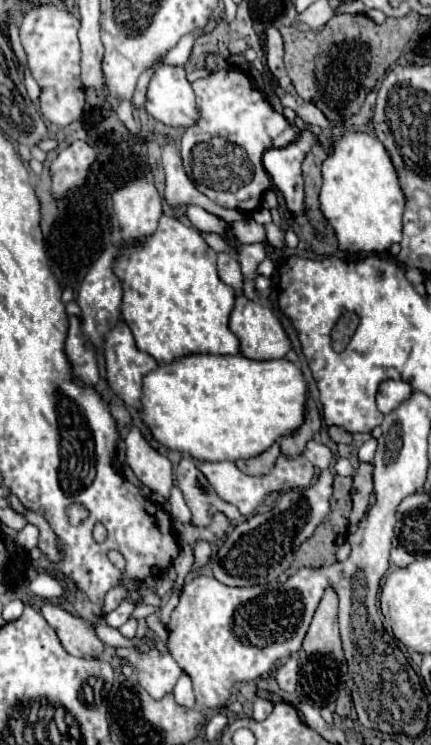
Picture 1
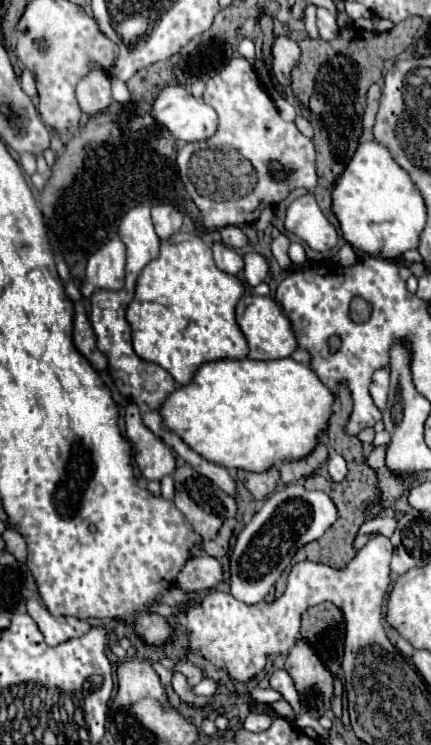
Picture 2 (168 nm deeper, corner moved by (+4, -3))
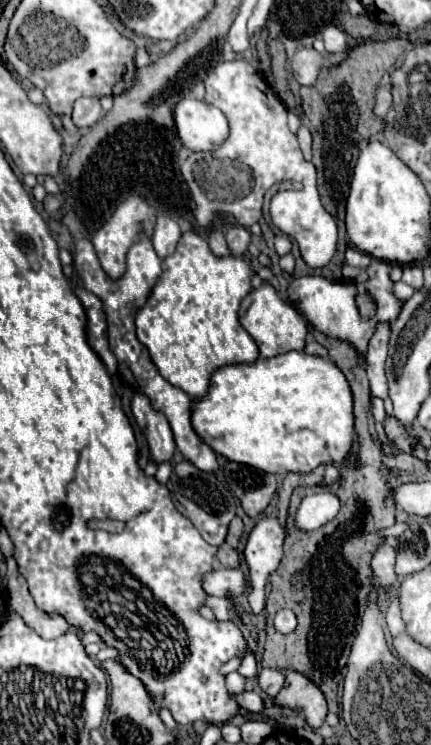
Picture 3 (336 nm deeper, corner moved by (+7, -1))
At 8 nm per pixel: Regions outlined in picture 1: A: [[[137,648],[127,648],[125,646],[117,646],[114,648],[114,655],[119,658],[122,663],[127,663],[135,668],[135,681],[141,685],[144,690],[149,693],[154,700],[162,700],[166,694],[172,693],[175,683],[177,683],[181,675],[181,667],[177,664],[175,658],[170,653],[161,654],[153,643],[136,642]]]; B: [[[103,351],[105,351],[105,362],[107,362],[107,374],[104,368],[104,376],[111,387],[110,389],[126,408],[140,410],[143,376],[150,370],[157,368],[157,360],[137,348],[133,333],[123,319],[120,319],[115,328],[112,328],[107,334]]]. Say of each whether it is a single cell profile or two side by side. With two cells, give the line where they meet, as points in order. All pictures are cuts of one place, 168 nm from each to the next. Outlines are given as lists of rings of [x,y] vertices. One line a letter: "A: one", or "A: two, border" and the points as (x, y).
A: one
B: one

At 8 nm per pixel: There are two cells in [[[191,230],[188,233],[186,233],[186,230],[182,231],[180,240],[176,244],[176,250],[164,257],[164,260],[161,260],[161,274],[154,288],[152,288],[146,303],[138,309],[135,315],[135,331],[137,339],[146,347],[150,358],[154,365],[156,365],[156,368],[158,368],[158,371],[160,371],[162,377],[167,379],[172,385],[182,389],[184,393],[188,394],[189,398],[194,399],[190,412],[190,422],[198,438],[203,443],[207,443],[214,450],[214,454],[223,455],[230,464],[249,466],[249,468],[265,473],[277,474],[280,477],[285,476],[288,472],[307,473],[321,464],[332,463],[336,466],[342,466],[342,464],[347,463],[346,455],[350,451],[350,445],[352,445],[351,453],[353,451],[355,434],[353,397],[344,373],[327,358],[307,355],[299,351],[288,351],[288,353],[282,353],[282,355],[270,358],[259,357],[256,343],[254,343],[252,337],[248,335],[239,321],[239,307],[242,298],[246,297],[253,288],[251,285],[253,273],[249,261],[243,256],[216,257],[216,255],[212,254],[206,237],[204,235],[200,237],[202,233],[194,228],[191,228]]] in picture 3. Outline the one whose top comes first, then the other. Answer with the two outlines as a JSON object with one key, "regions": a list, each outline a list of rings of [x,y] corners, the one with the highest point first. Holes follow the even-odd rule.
{"regions":[[[[194,228],[182,231],[176,250],[161,260],[161,274],[144,306],[135,315],[137,339],[146,347],[162,377],[182,389],[189,398],[202,398],[208,392],[212,373],[224,365],[253,363],[259,356],[258,347],[239,321],[243,297],[253,288],[252,270],[246,257],[216,257],[206,237]]],[[[288,351],[288,353],[282,353],[282,355],[276,355],[276,357],[270,358],[258,356],[258,359],[253,361],[253,363],[236,363],[219,367],[219,369],[216,369],[216,371],[212,373],[210,386],[208,386],[206,395],[193,400],[190,422],[198,438],[203,443],[207,443],[207,445],[214,450],[214,454],[223,455],[230,464],[249,466],[249,468],[254,468],[265,473],[277,474],[280,477],[285,476],[288,472],[307,473],[315,469],[315,467],[319,467],[321,464],[332,463],[336,466],[342,466],[342,464],[348,461],[346,455],[348,455],[348,451],[350,451],[350,445],[352,445],[351,453],[355,445],[353,397],[346,376],[344,376],[340,368],[336,367],[329,359],[307,355],[299,351]]]]}

